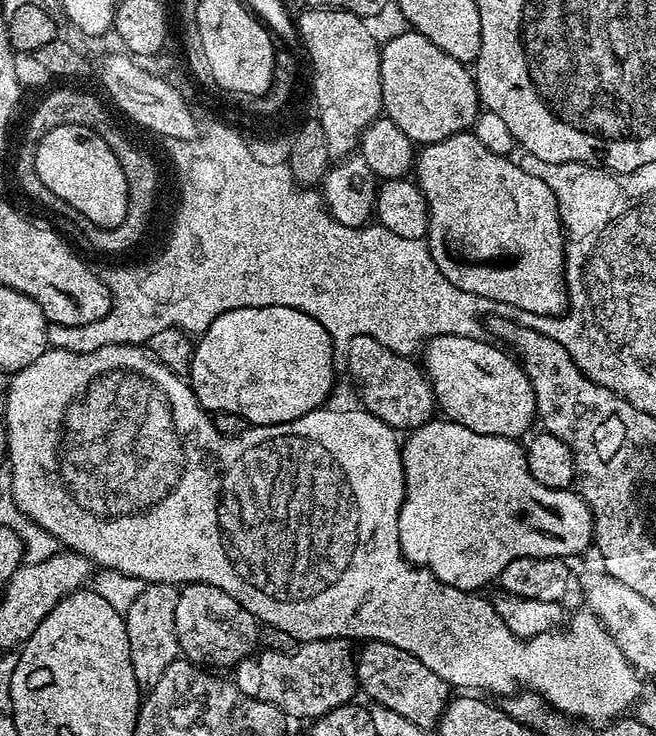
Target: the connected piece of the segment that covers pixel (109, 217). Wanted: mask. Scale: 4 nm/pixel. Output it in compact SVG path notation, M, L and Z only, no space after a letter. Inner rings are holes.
M84 123L61 124L45 134L36 147L34 170L41 185L56 195L57 201L69 204L80 216L85 216L96 228L112 229L126 218L128 179L110 145L100 137L95 127Z

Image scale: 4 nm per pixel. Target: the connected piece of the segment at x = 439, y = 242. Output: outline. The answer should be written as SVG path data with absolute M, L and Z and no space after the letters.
M471 131L460 132L458 135L451 135L450 138L439 140L433 144L423 145L419 149L414 160L414 176L418 181L420 189L424 191L424 197L428 203L428 234L426 243L429 254L434 258L438 270L448 277L448 281L458 286L464 292L477 297L485 302L493 300L496 304L509 304L517 308L520 314L529 312L535 316L563 316L570 307L568 286L564 276L564 258L566 255L566 233L560 215L560 201L557 193L540 176L527 172L520 164L515 164L515 159L507 156L494 154L494 150L486 150L482 140L477 138Z

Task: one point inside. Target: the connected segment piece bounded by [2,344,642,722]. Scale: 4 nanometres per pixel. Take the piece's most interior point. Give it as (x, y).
(111, 452)

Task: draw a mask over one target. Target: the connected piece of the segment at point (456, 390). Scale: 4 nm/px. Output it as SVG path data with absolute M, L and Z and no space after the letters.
M435 336L423 345L422 367L432 383L432 393L436 396L439 411L452 423L466 426L466 430L474 430L474 434L520 438L531 426L532 420L534 424L537 419L536 398L523 367L503 347L500 348L475 336Z

